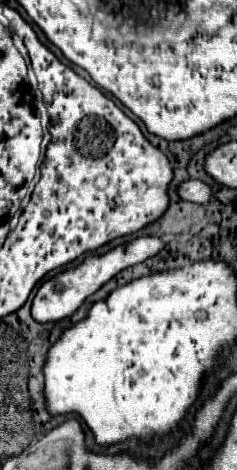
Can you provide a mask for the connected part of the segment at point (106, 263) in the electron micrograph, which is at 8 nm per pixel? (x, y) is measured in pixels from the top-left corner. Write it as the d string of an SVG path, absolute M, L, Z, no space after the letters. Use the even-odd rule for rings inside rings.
M140 236L132 242L128 242L126 246L116 246L114 250L110 250L108 254L104 256L90 256L86 258L78 268L72 268L68 272L62 272L50 280L46 280L36 296L34 296L34 302L32 302L32 318L40 324L46 324L46 322L58 322L62 318L68 318L72 316L88 296L92 296L98 288L102 288L110 278L114 278L118 272L122 272L124 268L128 266L134 266L134 264L140 264L152 256L156 256L162 248L166 246L166 242L158 236Z

